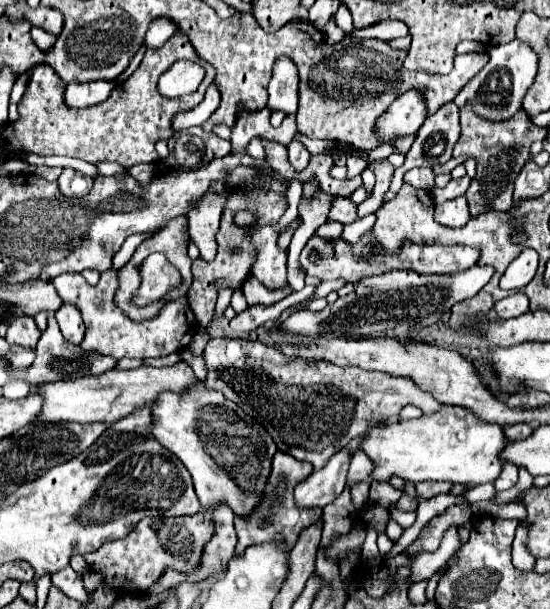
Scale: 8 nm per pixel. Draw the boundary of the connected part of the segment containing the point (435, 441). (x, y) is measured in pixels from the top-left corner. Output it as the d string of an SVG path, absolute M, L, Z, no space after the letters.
M442 406L432 416L420 416L416 420L388 420L386 426L376 424L372 430L368 430L362 436L362 450L374 460L374 480L388 480L392 474L398 474L404 480L410 482L424 482L424 480L448 480L452 484L486 484L494 482L502 474L502 450L506 446L504 428L486 422L472 414L470 410L464 410L462 406Z

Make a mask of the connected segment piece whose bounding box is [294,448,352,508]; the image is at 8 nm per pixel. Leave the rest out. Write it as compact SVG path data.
M340 450L330 458L322 470L314 470L310 478L300 482L294 490L294 500L298 506L320 506L330 504L346 486L346 472L350 468L350 450Z

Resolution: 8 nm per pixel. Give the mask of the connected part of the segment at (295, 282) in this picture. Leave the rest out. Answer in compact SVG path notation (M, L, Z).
M318 194L314 200L310 200L310 202L308 200L300 200L300 204L298 204L298 212L302 216L302 224L294 232L290 248L288 248L288 282L290 282L290 286L294 290L302 290L304 288L304 276L296 274L298 256L302 252L302 248L306 246L306 242L312 238L314 230L326 222L330 200L332 200L330 194Z

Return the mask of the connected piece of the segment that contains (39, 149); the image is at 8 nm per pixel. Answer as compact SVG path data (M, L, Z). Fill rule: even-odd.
M176 32L156 52L148 50L140 68L128 80L124 80L124 84L118 84L106 102L74 110L64 106L66 84L58 78L58 74L46 64L36 65L31 72L26 92L18 104L20 120L4 128L2 142L12 150L24 150L42 156L72 156L90 164L98 160L110 160L130 168L142 162L156 162L158 154L154 150L154 144L158 140L168 140L174 134L170 126L172 116L198 106L204 100L206 87L214 81L215 75L214 67L194 54L194 48L186 36ZM180 58L198 62L206 70L206 75L195 93L166 100L156 92L156 82L160 74Z

